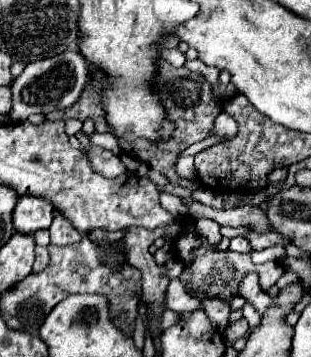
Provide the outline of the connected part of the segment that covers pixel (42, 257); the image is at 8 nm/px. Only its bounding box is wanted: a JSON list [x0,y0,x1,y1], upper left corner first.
[33,247,49,273]

